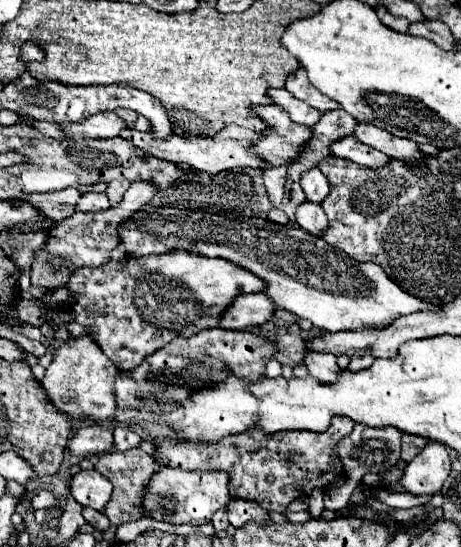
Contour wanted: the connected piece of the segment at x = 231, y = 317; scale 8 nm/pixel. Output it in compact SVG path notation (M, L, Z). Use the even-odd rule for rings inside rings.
M265 293L241 295L233 301L233 305L225 311L221 319L221 327L225 329L243 329L249 325L263 325L271 319L277 307L265 297Z

